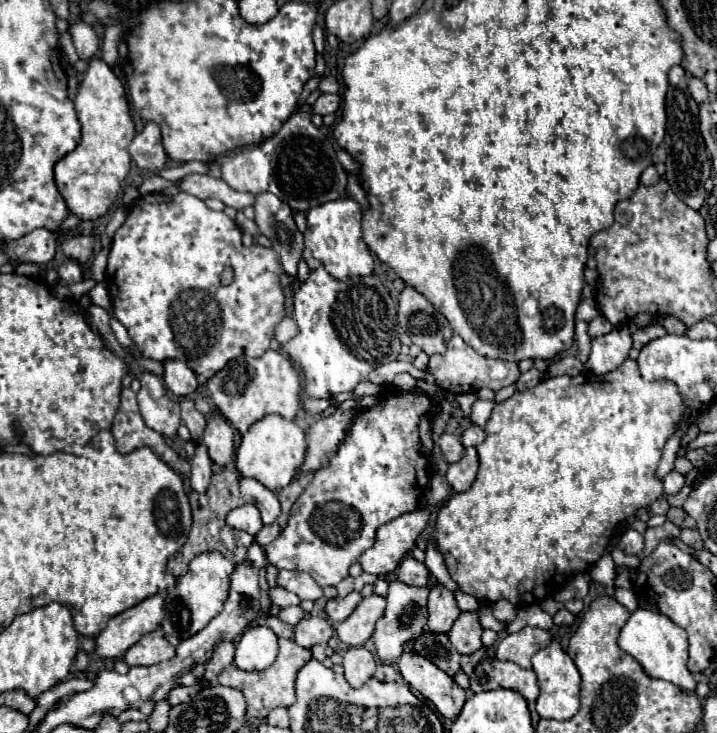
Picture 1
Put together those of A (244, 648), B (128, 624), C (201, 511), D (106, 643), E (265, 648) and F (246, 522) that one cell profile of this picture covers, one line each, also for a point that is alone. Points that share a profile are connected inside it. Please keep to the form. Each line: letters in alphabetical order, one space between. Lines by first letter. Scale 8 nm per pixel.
A E
B D
C
F

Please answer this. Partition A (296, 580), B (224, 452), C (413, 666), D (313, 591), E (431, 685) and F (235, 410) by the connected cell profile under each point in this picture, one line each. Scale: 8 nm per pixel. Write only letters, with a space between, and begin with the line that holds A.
A D
B
C E
F

